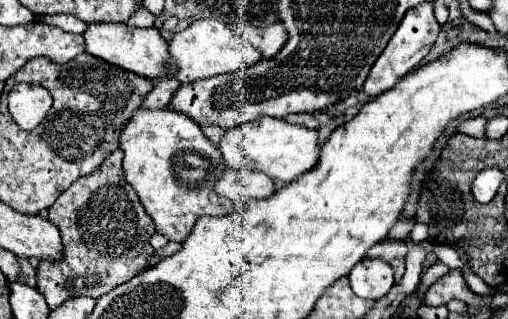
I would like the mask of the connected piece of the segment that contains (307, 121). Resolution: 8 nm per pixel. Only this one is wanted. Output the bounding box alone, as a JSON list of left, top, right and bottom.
[287,113,317,129]

